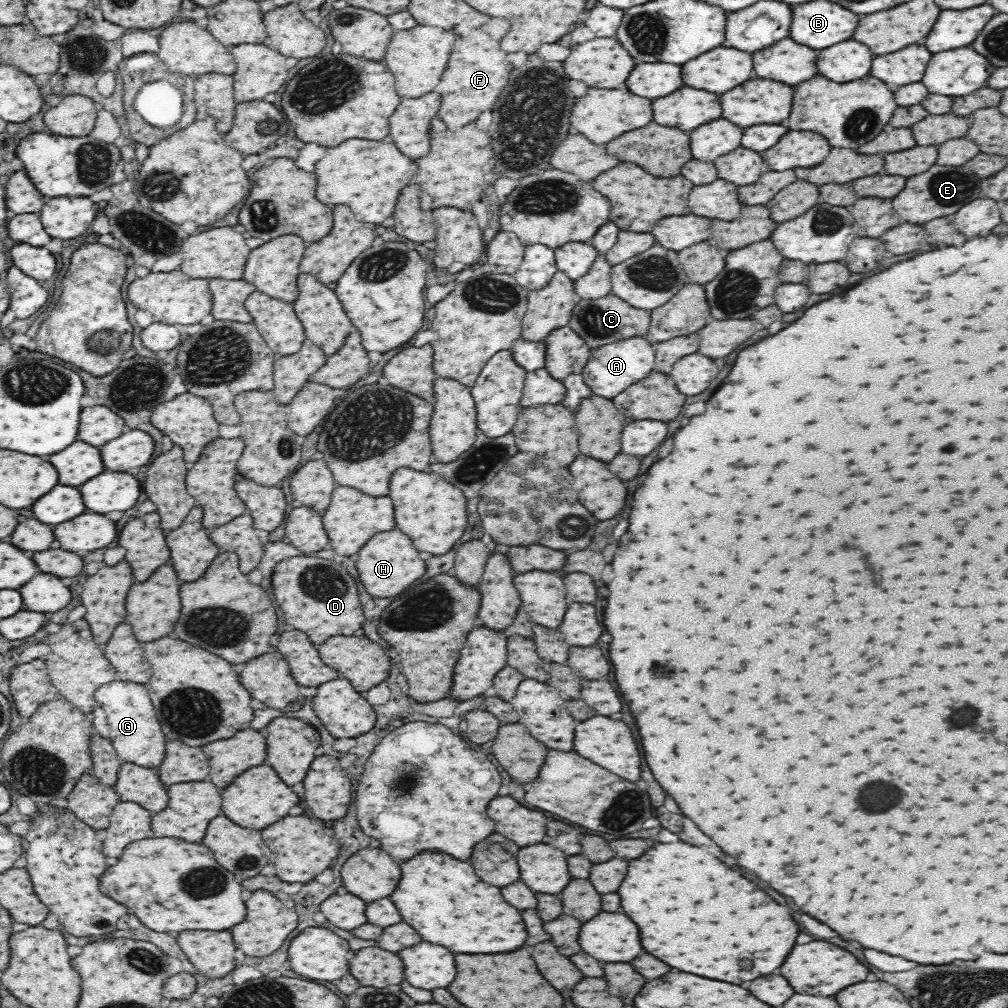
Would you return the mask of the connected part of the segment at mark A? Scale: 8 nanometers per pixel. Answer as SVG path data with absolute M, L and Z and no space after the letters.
M627 338L622 342L612 342L592 350L592 356L584 368L584 382L592 388L594 394L604 398L614 398L624 392L628 386L646 378L654 370L654 346L646 338Z

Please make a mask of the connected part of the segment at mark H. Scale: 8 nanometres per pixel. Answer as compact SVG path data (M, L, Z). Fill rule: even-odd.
M400 530L380 532L372 536L366 542L366 546L358 552L356 568L358 568L360 580L366 586L368 594L376 598L388 598L388 596L396 596L404 592L410 584L414 584L426 572L426 564L420 558L418 550L412 546L412 540L406 534L402 534Z

